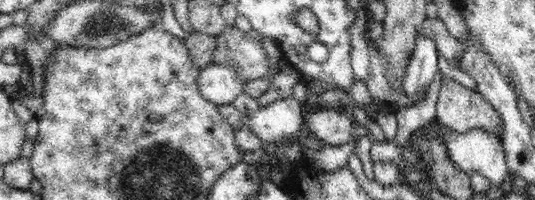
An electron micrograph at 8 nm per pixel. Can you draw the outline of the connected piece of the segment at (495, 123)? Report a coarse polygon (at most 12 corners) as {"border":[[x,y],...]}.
{"border":[[443,76],[436,118],[459,133],[504,136],[500,113],[479,92]]}

